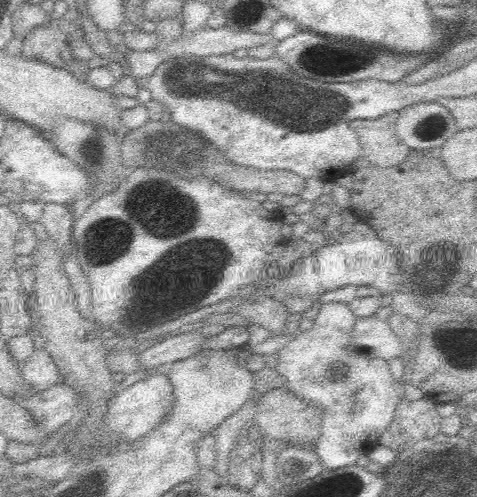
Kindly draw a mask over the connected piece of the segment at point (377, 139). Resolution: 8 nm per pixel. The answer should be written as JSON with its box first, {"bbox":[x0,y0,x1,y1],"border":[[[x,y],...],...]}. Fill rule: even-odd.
{"bbox":[352,112,408,167],"border":[[[390,112],[380,118],[352,120],[352,128],[360,134],[362,156],[372,165],[391,167],[400,164],[408,153],[398,133],[399,112]]]}

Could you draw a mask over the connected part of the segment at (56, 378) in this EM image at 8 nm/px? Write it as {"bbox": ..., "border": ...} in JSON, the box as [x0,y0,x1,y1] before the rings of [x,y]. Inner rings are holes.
{"bbox":[22,350,63,391],"border":[[[33,350],[30,358],[22,364],[22,376],[32,384],[30,388],[36,391],[43,391],[52,385],[62,383],[63,376],[58,370],[46,350]]]}

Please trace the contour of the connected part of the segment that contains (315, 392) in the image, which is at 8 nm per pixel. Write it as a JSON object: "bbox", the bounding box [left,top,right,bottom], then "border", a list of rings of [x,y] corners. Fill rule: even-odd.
{"bbox":[271,299,405,470],"border":[[[329,299],[326,303],[322,303],[318,314],[312,319],[310,328],[298,331],[293,339],[273,356],[277,364],[271,378],[292,394],[307,400],[312,406],[321,410],[320,436],[312,448],[317,453],[322,468],[336,470],[356,465],[360,456],[374,450],[382,432],[392,422],[398,404],[405,396],[402,384],[392,376],[388,362],[384,362],[382,358],[376,358],[376,362],[368,358],[360,360],[348,354],[352,330],[359,320],[348,304],[334,303]]]}

